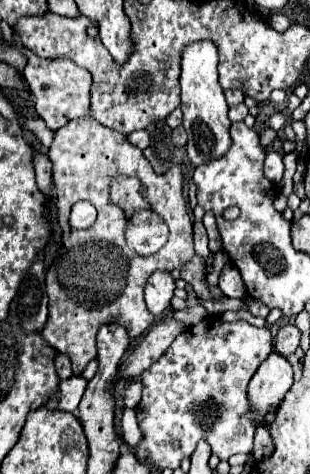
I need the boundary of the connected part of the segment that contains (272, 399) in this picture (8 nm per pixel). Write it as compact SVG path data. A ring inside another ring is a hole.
M278 353L268 355L248 385L248 401L252 403L252 417L258 425L266 425L266 415L282 403L292 387L292 365Z

